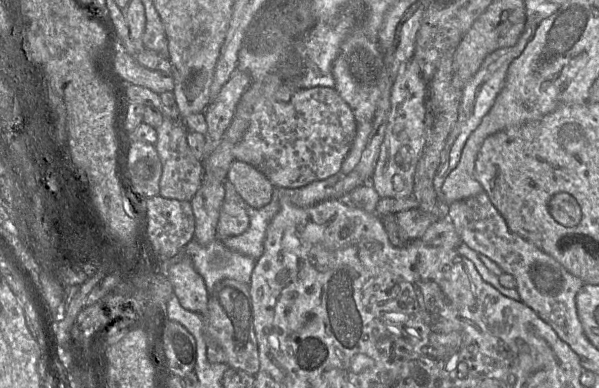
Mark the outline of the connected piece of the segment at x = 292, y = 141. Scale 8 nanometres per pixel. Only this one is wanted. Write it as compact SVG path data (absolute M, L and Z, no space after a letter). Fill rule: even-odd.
M334 88L299 89L288 101L265 102L254 109L248 129L233 149L233 158L254 166L274 187L300 188L340 171L356 129L351 108Z

